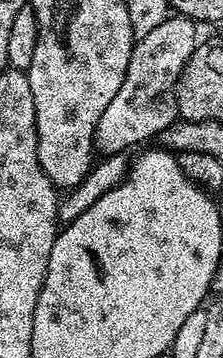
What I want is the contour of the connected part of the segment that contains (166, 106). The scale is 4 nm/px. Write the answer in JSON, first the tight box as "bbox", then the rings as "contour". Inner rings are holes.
{"bbox":[94,16,197,155],"contour":[[[169,16],[158,28],[135,39],[122,88],[118,88],[118,96],[106,104],[94,131],[94,146],[101,155],[131,151],[131,146],[155,134],[156,137],[163,135],[177,121],[176,85],[182,68],[186,68],[190,56],[196,51],[196,30],[197,23],[191,18]]]}

